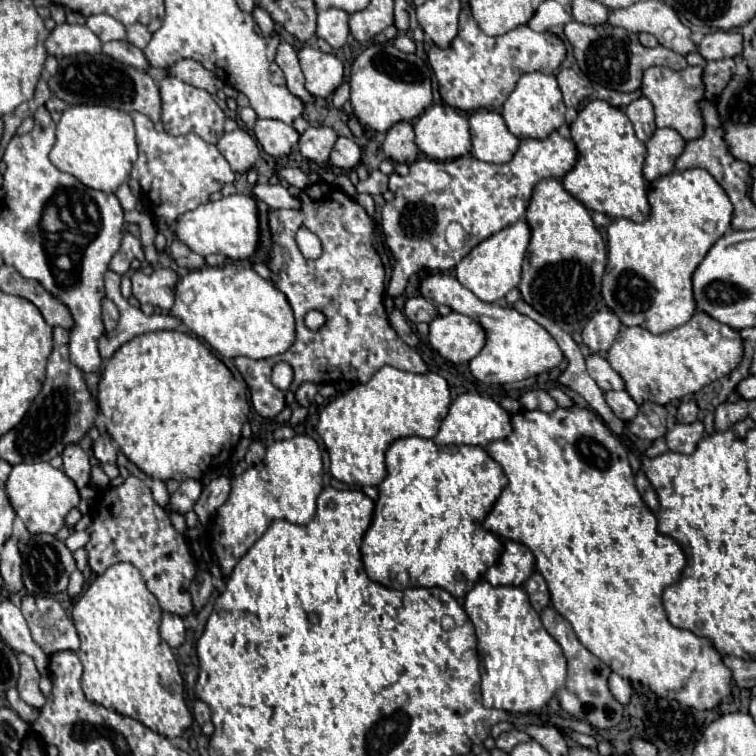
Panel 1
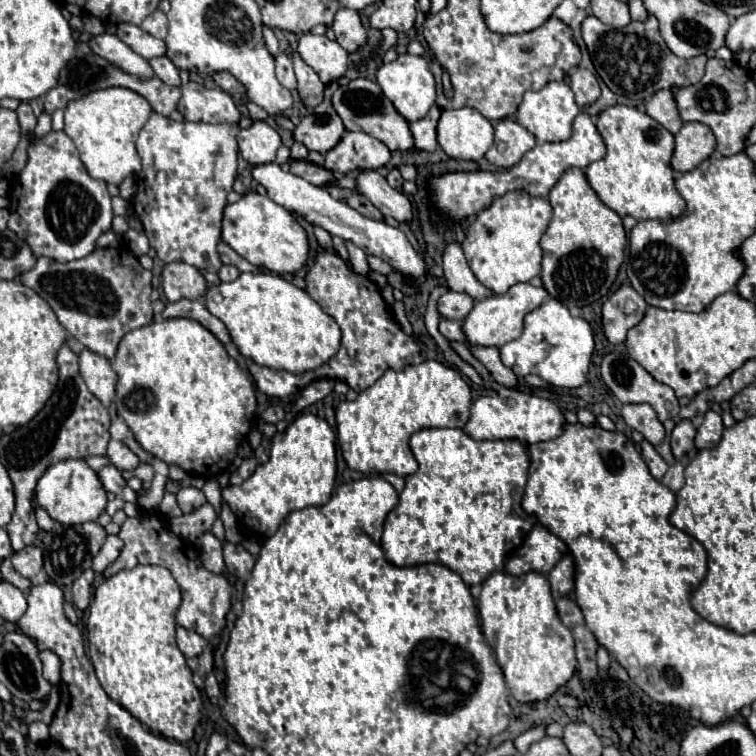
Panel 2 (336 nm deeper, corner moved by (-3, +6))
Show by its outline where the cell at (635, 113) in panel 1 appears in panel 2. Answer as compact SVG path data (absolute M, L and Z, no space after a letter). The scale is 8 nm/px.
M659 90L651 100L645 102L645 110L653 120L657 120L671 134L677 134L679 128L683 126L679 112L675 108L675 100L673 100L671 90Z

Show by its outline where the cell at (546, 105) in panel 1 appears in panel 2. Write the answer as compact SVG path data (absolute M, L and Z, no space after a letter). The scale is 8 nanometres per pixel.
M547 82L537 92L525 92L515 118L519 124L523 124L523 128L527 128L537 138L537 142L563 142L571 136L571 124L579 112L581 110L575 104L573 92L567 82Z

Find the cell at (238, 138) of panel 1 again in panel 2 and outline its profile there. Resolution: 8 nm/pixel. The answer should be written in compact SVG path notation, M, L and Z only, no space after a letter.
M255 120L247 130L239 130L237 144L241 156L253 164L269 164L275 160L275 152L281 146L281 138L267 122Z

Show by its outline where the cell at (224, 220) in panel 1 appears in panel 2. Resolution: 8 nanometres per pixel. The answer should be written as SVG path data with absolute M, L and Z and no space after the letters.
M255 190L245 192L239 202L227 204L221 224L221 240L255 266L277 274L293 274L307 262L309 242L305 230L291 212Z

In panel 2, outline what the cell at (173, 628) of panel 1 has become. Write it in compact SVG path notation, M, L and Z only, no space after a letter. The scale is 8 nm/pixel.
M177 626L177 646L185 658L199 656L205 644L207 644L205 638L199 636L195 630L187 630L183 626Z

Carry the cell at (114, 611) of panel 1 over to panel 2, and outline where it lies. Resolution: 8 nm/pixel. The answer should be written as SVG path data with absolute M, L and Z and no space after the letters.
M139 564L131 570L119 570L95 590L93 602L89 606L87 638L95 674L107 696L129 710L149 730L177 742L187 742L193 738L193 730L199 724L203 702L197 686L193 684L185 656L175 644L175 612L179 604L179 586L167 568Z

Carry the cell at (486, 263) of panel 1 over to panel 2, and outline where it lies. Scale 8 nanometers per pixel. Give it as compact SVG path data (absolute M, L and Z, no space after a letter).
M523 190L495 198L493 204L475 218L463 240L465 258L479 282L495 294L505 294L513 284L529 282L537 276L541 272L539 240L549 220L551 204L543 198L533 198Z

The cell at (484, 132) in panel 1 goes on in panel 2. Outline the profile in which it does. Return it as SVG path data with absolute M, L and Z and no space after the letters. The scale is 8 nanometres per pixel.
M507 118L495 126L495 142L485 154L485 158L497 168L511 168L533 146L535 136L523 126L519 126L515 120Z

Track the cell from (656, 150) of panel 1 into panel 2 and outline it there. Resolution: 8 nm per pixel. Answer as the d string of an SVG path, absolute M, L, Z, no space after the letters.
M685 122L675 134L675 152L671 168L675 172L689 172L697 168L715 150L713 132L699 122Z

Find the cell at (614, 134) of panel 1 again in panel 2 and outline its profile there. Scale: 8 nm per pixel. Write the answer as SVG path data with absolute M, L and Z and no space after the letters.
M629 106L605 108L595 126L603 136L607 154L589 164L585 170L587 182L597 192L599 200L615 210L619 216L633 216L635 220L675 218L685 210L685 200L673 186L673 170L669 158L673 154L673 134L645 112Z

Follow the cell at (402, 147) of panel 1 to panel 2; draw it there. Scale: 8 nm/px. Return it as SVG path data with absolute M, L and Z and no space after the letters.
M431 106L429 114L417 122L409 122L409 130L413 134L415 140L415 148L423 150L423 152L433 152L437 148L437 134L435 134L435 126L437 120L441 116L441 108L439 106Z

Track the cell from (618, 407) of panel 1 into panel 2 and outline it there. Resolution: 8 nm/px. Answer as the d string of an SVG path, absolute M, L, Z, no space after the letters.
M625 404L621 414L627 426L641 432L653 446L665 438L663 424L657 420L657 414L649 404Z

